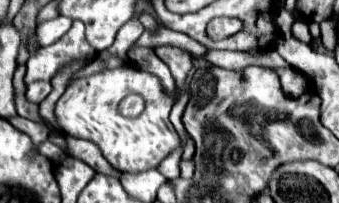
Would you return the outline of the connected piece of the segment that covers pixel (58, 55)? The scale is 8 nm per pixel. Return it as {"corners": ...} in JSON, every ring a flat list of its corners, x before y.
{"corners":[[75,20,71,30,57,40,53,46,39,48,27,64,27,74,25,82,35,82,35,80,51,80,55,72,67,64,73,58,87,58,93,54,93,48,85,40,85,24]]}

